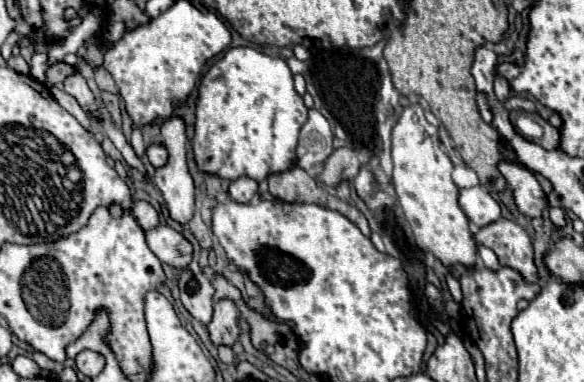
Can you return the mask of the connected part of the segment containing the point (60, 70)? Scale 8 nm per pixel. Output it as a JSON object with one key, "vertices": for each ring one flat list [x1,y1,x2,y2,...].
{"vertices":[[55,62,49,70,47,70,47,84,51,84,51,78,55,78,55,82,65,80,67,76,73,76,77,72,75,66,67,64,67,62]]}

